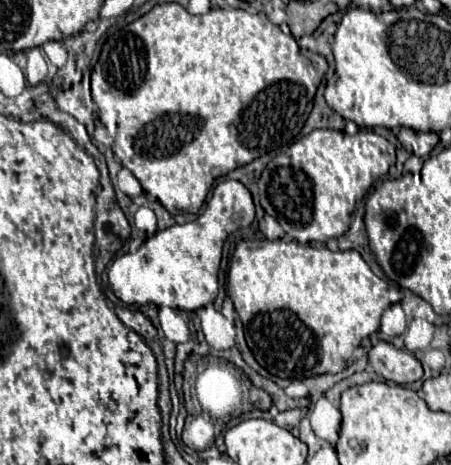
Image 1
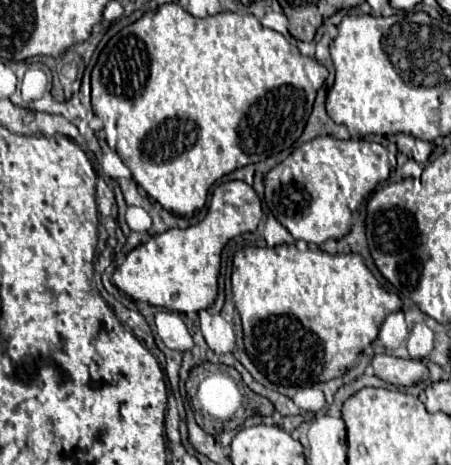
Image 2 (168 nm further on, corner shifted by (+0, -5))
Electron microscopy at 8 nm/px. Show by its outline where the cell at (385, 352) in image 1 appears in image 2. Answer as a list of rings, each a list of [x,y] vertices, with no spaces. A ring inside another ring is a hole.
[[[376,354],[372,368],[378,378],[394,386],[414,386],[420,380],[428,380],[428,368],[420,360],[404,360],[388,354]]]

